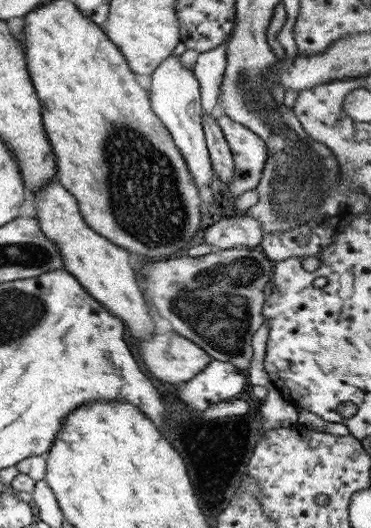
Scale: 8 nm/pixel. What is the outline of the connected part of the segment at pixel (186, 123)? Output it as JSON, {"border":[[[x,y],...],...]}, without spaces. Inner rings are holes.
{"border":[[[167,56],[150,74],[151,111],[161,120],[177,150],[181,152],[195,186],[209,185],[213,179],[211,163],[201,125],[199,82],[191,68],[183,68],[177,56]]]}

